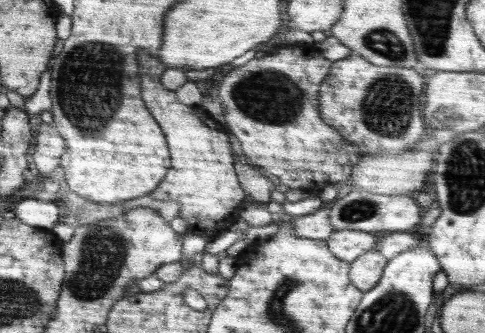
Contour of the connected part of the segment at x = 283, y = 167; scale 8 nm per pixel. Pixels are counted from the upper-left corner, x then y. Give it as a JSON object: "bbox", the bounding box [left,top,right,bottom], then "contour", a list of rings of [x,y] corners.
{"bbox":[218,43,360,194],"contour":[[[302,43],[260,58],[254,56],[218,81],[224,120],[242,145],[244,157],[271,179],[315,194],[329,184],[290,184],[294,172],[304,172],[310,182],[342,182],[350,178],[354,164],[360,160],[357,146],[348,144],[342,134],[324,124],[316,110],[318,92],[330,66],[332,62],[316,46]]]}

